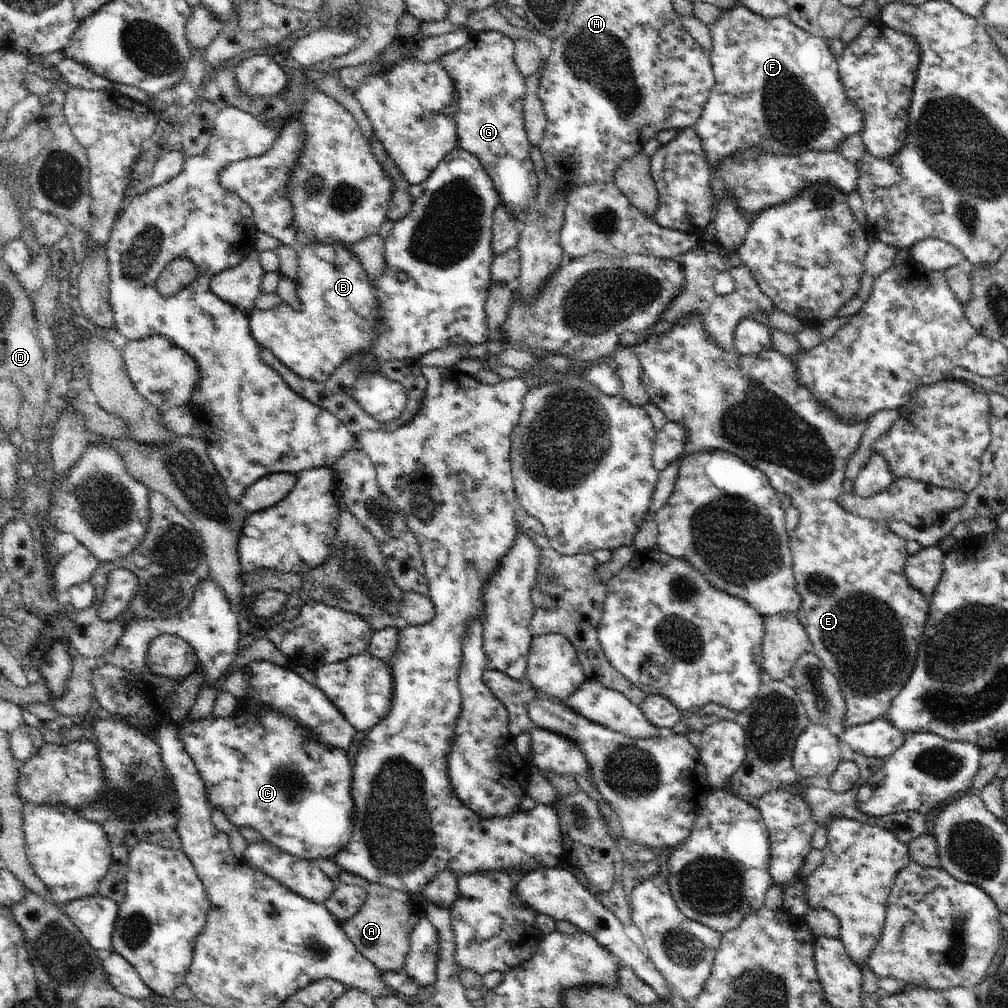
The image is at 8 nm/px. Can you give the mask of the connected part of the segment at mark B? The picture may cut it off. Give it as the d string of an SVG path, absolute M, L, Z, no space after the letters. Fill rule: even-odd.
M332 242L332 244L306 244L296 246L298 253L298 278L296 297L300 302L300 310L281 302L272 310L260 310L253 308L249 311L249 325L251 335L258 344L270 350L282 364L293 370L298 376L313 381L325 381L346 360L361 354L368 354L374 340L374 328L378 320L382 318L382 312L378 312L376 302L376 288L374 277L370 276L356 254L348 250L344 242Z

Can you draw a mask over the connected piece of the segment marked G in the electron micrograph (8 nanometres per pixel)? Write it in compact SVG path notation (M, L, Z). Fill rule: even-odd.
M482 31L476 36L468 37L468 42L460 46L456 52L444 54L440 64L446 69L453 81L455 92L458 92L458 112L454 116L458 146L476 155L480 164L484 166L486 174L492 178L496 192L500 194L501 204L508 208L508 212L516 218L524 218L527 208L538 192L538 177L534 171L534 162L530 157L532 144L528 140L524 120L524 101L527 93L527 77L520 74L516 60L514 60L514 40L499 31Z

